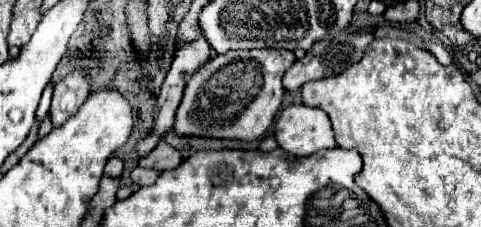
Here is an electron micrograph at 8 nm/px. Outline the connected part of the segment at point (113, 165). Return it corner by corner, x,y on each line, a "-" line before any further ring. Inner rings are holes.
112,155
110,159
108,159
108,163
106,163
106,169
104,169
104,173
108,175
108,177
118,177
120,173
122,173
122,159
120,157
116,157
116,155

